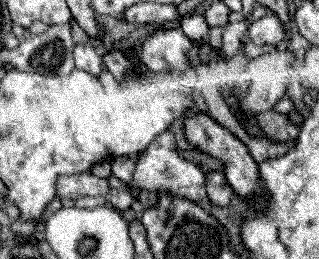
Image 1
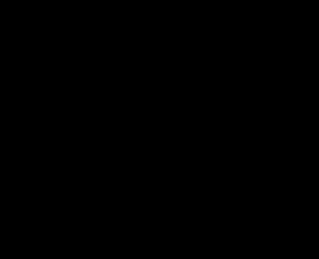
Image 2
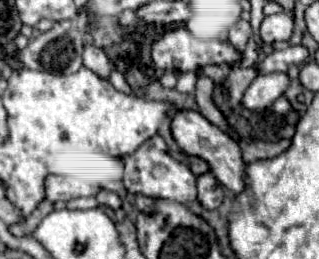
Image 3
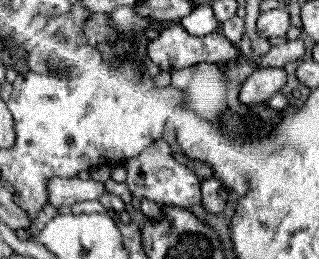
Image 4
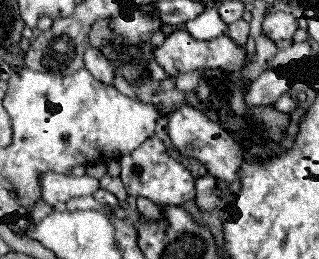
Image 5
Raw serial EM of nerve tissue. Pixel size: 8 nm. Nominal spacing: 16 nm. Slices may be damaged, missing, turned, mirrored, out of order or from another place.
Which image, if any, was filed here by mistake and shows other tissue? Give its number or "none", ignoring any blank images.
none

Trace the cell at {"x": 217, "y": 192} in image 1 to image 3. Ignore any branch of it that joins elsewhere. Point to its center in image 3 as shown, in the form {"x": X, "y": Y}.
{"x": 210, "y": 196}

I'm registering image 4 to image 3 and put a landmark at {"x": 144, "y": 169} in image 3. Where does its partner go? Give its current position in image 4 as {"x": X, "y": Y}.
{"x": 149, "y": 173}

